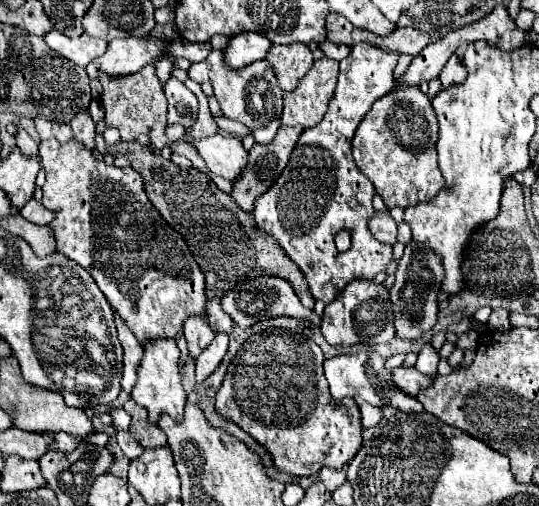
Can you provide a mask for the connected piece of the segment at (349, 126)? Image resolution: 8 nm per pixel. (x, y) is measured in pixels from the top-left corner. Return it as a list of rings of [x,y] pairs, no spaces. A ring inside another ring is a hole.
[[[366,43],[352,45],[350,55],[340,61],[338,85],[326,117],[314,129],[302,131],[278,181],[268,193],[256,199],[254,219],[258,229],[264,229],[276,239],[304,273],[312,297],[326,305],[334,301],[350,281],[374,279],[392,261],[392,245],[376,241],[368,229],[368,221],[374,215],[374,185],[354,165],[352,137],[372,103],[394,87],[392,71],[396,61],[396,53]],[[342,229],[348,229],[352,237],[352,245],[344,253],[334,245],[334,237]]]

